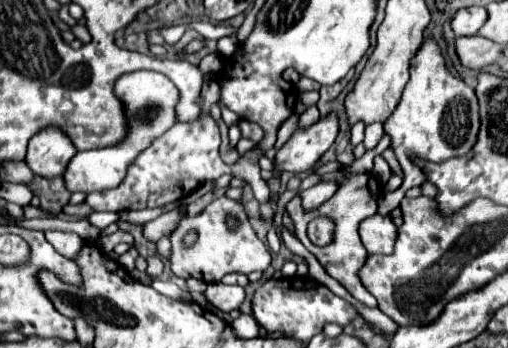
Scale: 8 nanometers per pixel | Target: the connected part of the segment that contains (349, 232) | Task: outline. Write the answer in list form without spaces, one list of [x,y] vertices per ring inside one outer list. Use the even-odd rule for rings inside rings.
[[[365,173],[365,175],[355,175],[349,181],[343,181],[341,187],[339,187],[339,191],[329,201],[325,201],[323,205],[319,205],[313,211],[305,211],[303,205],[301,205],[301,201],[299,201],[299,197],[291,199],[291,217],[295,217],[295,229],[297,229],[297,237],[301,239],[301,243],[307,247],[307,251],[311,251],[317,257],[317,261],[325,267],[325,271],[333,279],[337,279],[359,303],[363,303],[367,307],[377,307],[377,299],[369,291],[365,291],[365,287],[361,285],[361,281],[357,277],[359,267],[367,259],[367,251],[365,251],[365,247],[363,247],[363,243],[359,239],[357,229],[359,229],[359,223],[363,219],[367,219],[367,217],[371,217],[371,215],[377,213],[377,199],[379,199],[379,195],[381,195],[381,185],[377,183],[377,179],[373,175]],[[319,215],[331,217],[335,221],[335,225],[337,225],[335,227],[335,239],[327,247],[315,247],[307,239],[307,225],[309,225],[309,221],[313,221]]]

